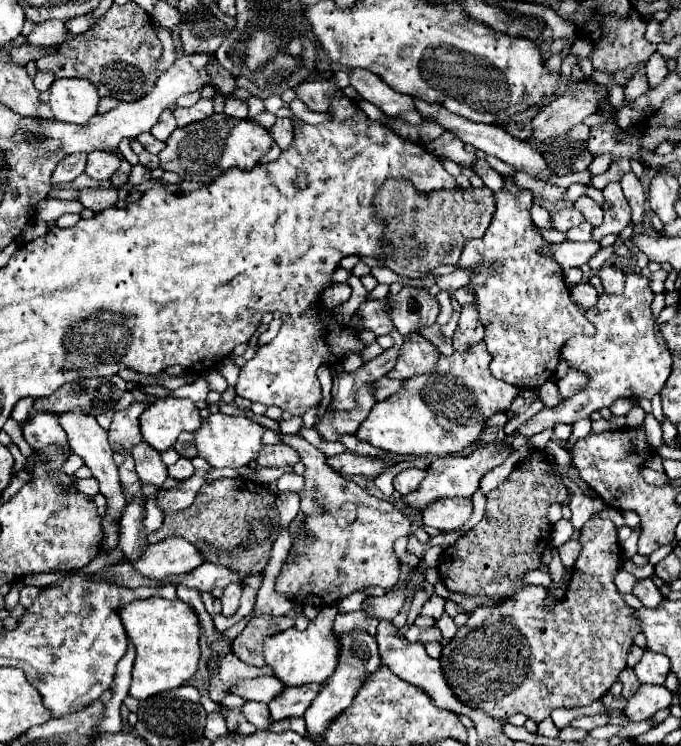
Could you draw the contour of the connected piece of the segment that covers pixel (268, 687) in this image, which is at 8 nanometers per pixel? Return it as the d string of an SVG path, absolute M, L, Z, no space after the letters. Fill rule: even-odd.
M260 676L252 680L238 680L230 692L242 696L244 700L256 700L256 702L270 702L278 692L282 692L284 684L276 680L274 676Z

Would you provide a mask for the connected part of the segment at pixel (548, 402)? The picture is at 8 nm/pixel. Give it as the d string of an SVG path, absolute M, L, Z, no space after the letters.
M546 382L542 388L540 388L540 400L544 402L546 408L554 408L556 404L560 404L560 400L564 400L556 388L556 382Z

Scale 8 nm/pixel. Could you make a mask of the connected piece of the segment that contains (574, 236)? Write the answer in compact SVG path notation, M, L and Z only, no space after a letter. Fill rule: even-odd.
M582 222L580 226L572 228L572 230L566 234L566 238L568 238L568 240L572 240L572 242L584 242L584 240L592 240L592 230L594 230L594 226L590 226L590 224Z

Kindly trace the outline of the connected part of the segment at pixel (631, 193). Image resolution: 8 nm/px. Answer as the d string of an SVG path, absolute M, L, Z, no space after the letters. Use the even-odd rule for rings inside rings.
M632 172L624 174L620 184L622 184L624 196L628 198L628 204L632 208L632 224L640 224L642 216L644 216L644 206L646 206L646 200L648 200L646 192L644 192L640 180Z

